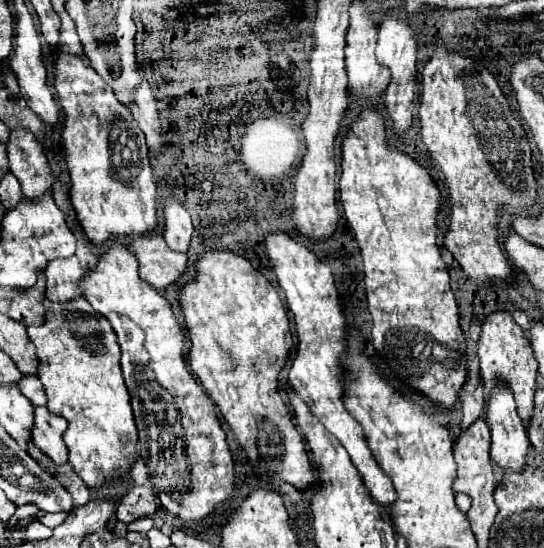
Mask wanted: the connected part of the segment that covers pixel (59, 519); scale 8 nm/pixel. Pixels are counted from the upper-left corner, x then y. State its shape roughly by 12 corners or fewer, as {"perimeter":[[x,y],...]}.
{"perimeter":[[47,513],[39,519],[41,523],[54,529],[63,523],[68,514]]}

